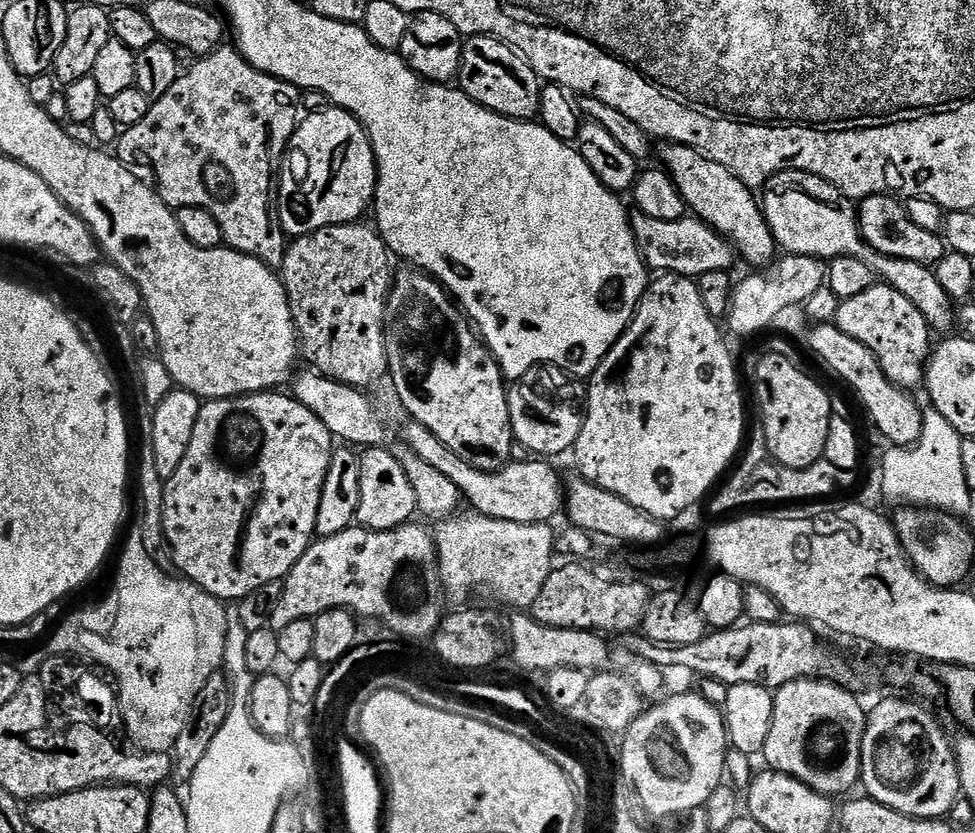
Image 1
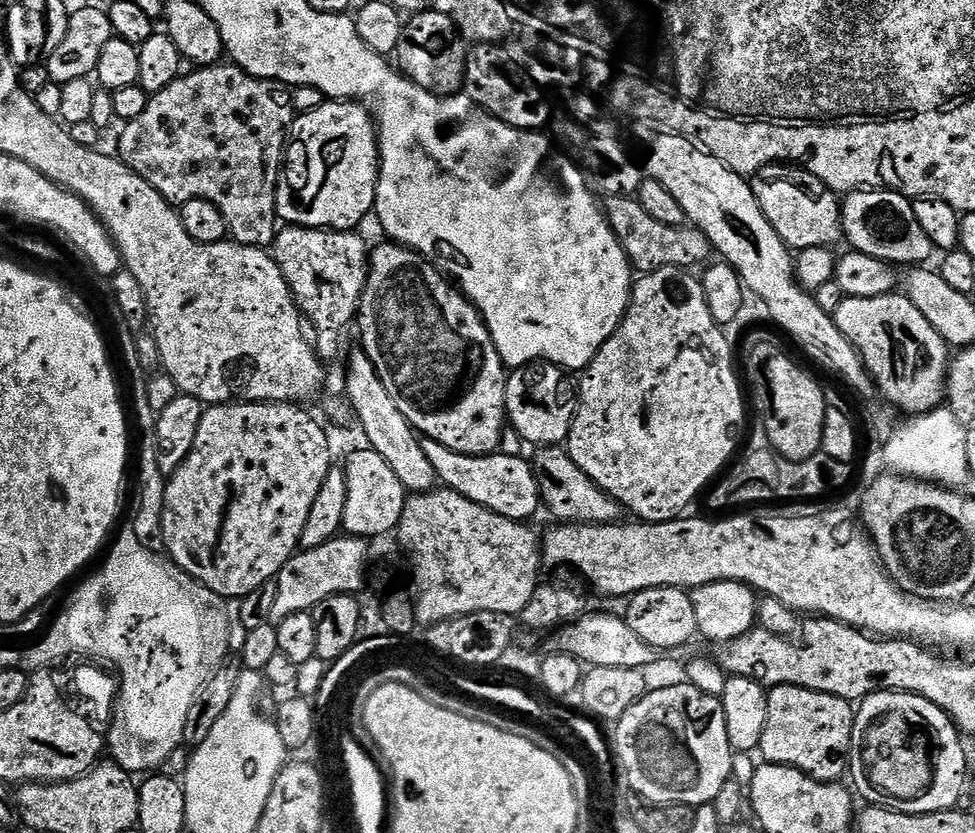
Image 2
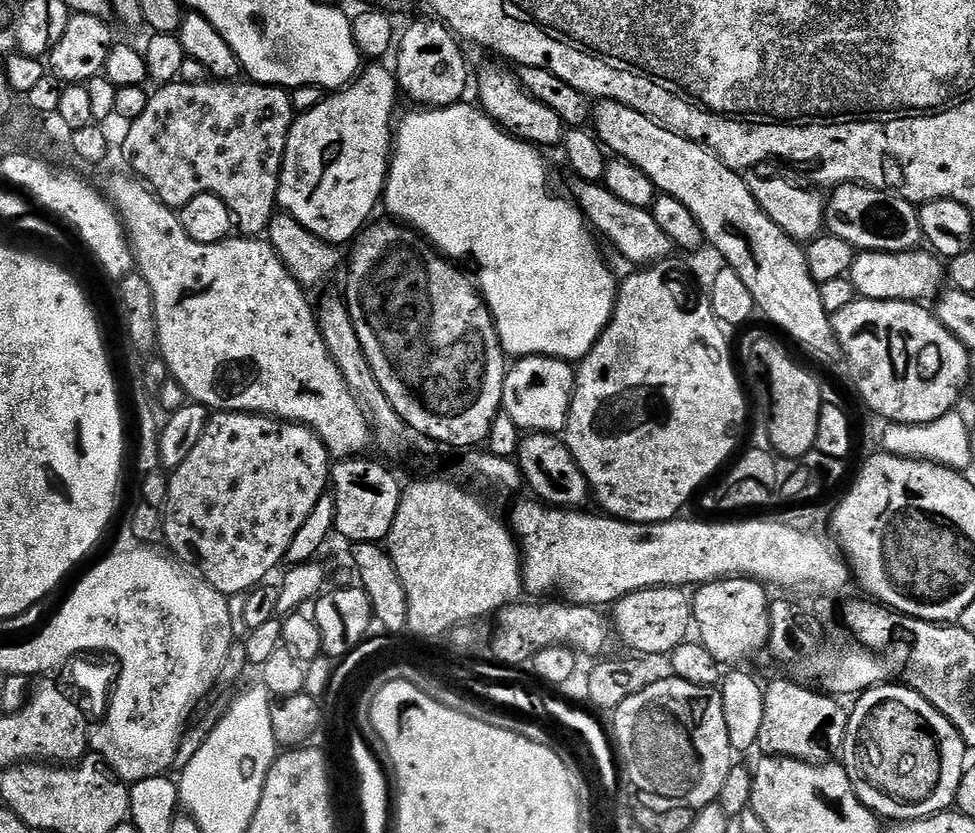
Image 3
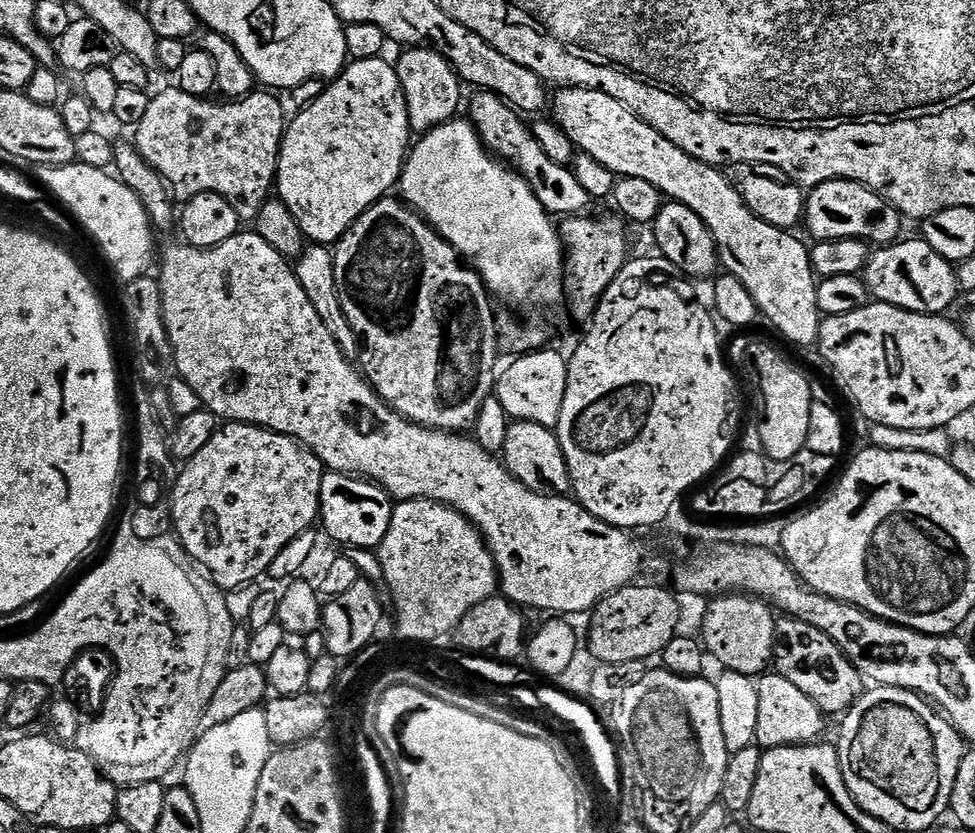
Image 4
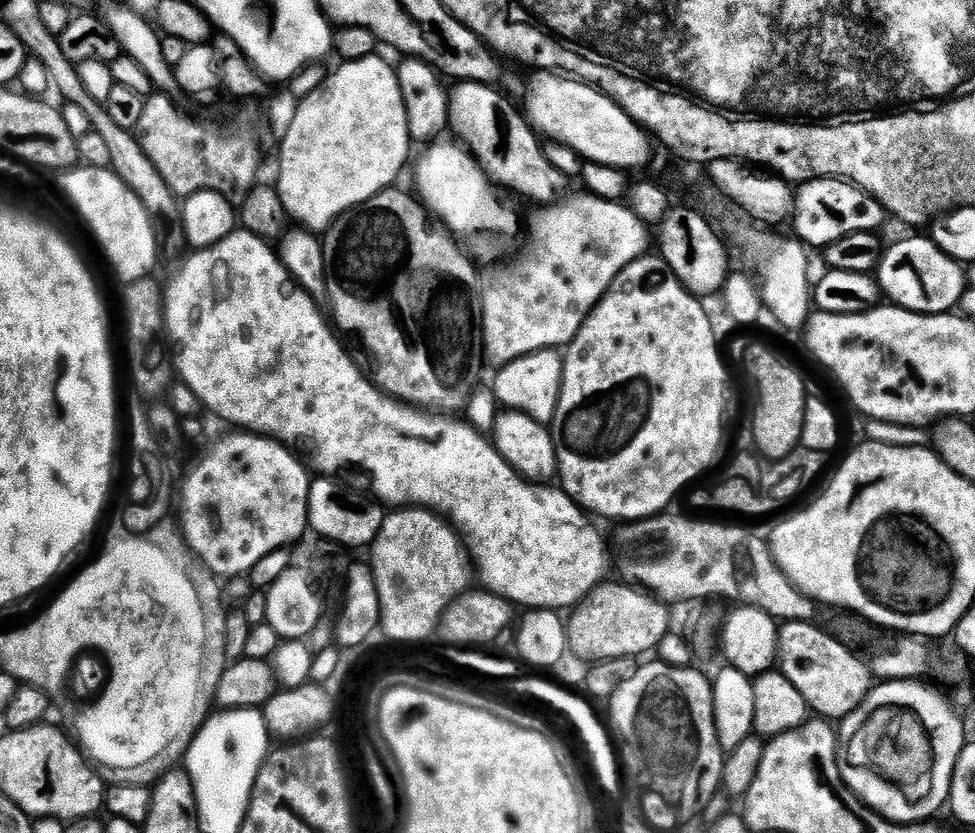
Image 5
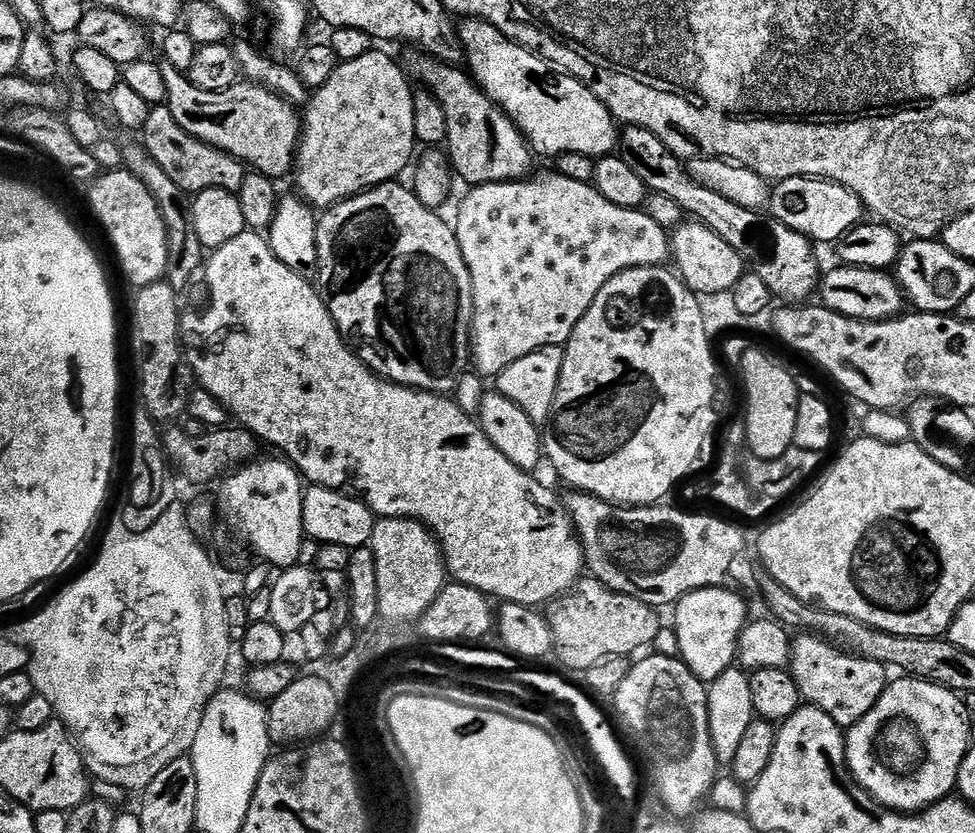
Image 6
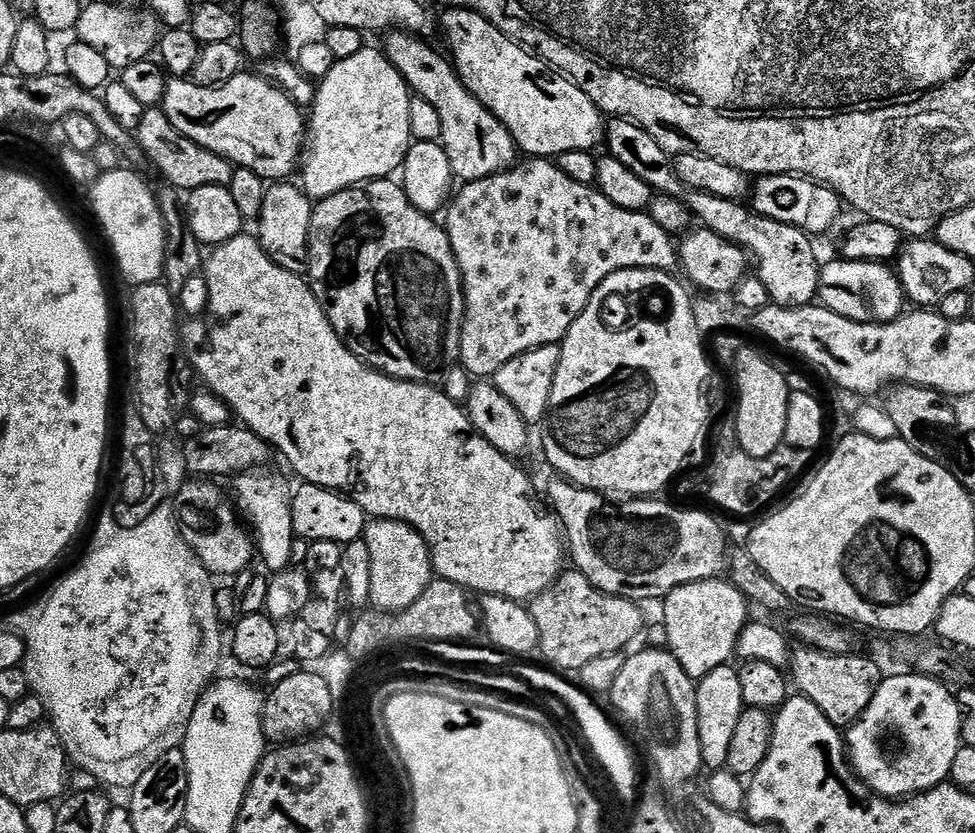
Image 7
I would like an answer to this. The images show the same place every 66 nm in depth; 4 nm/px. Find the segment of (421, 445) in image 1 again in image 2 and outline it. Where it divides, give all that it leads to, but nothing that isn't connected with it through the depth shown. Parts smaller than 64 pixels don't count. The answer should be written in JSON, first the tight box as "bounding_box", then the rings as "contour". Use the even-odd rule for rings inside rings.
{"bounding_box":[423,439,542,522],"contour":[[[425,439],[423,441],[430,466],[434,466],[436,479],[443,487],[453,488],[458,494],[494,510],[494,514],[521,522],[531,521],[536,511],[541,511],[542,499],[536,475],[532,473],[531,463],[524,456],[467,456],[442,446],[442,442]]]}

